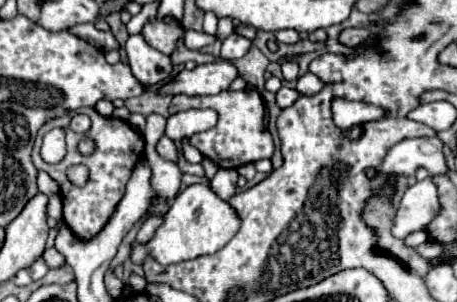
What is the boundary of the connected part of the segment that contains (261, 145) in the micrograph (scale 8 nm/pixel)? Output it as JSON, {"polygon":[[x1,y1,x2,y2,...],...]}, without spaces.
{"polygon":[[243,89,243,91,221,91,217,95,207,97,187,97,175,95,169,107,169,113,179,113,187,109,215,109,219,121,213,129,197,133,189,137,189,143,201,151,201,155,209,157,215,165,225,169,237,169,245,163,253,163,259,159,271,159,275,153,273,137,265,127,265,103,257,89]]}

